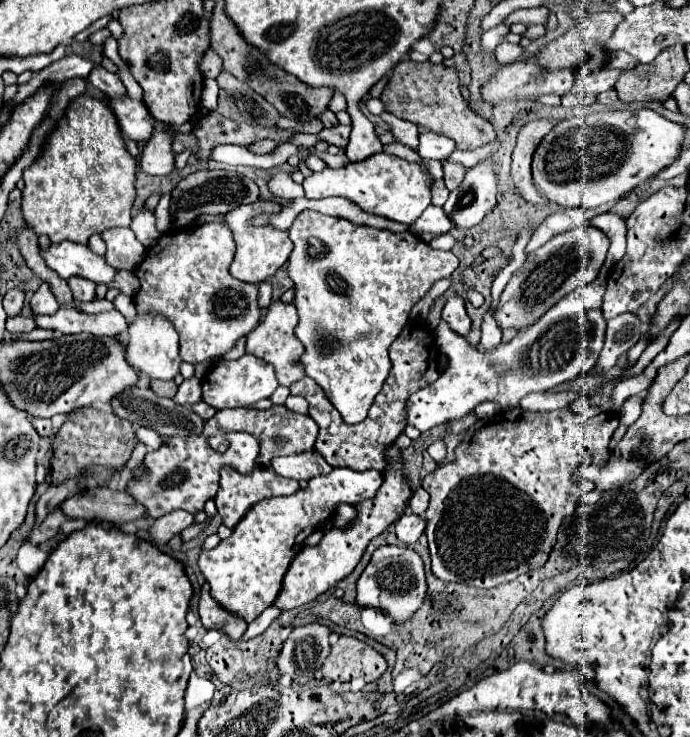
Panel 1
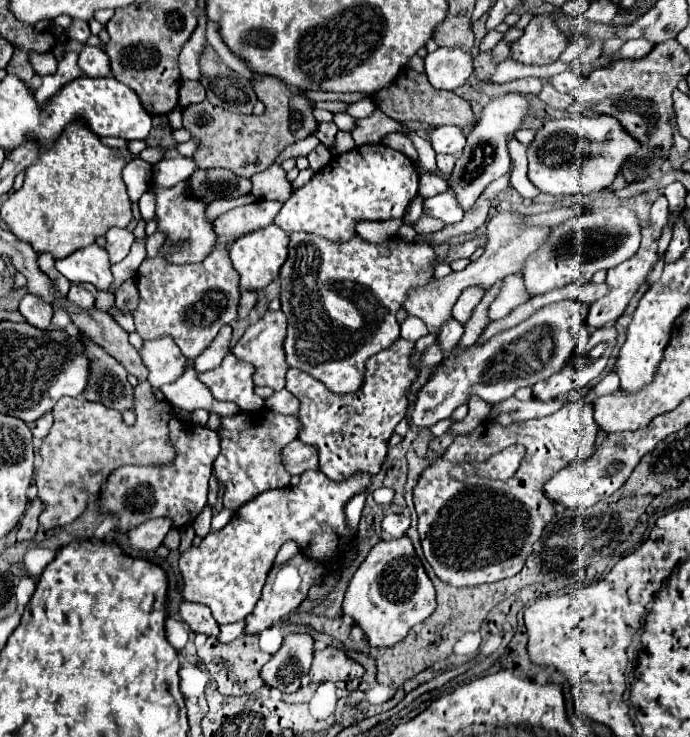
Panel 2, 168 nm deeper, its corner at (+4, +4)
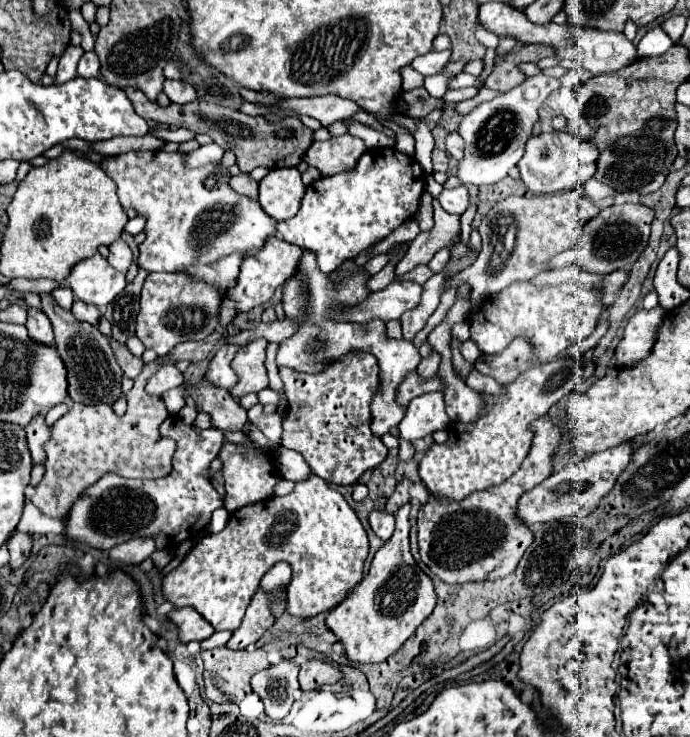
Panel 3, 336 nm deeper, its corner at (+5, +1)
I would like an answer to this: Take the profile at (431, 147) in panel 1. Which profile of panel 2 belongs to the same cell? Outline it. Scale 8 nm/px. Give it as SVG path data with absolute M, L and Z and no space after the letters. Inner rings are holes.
M456 126L434 128L428 134L428 140L436 154L460 154L466 144L466 138L462 136L460 128L456 128Z

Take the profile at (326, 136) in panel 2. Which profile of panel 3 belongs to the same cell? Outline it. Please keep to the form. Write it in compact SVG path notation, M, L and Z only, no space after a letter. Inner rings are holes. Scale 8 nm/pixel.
M345 133L341 137L331 137L329 141L315 141L309 147L305 161L309 167L319 169L321 177L329 177L351 171L365 151L367 147L359 137Z

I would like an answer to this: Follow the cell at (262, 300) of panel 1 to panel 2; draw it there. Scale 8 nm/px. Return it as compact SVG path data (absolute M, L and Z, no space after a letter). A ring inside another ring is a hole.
M242 290L240 308L238 308L238 318L246 318L248 312L254 308L256 300L258 300L258 292L246 292L246 290Z

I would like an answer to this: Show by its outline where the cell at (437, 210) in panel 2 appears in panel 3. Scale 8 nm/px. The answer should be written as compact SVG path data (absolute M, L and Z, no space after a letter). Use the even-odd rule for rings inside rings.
M455 187L455 189L443 189L439 195L439 201L447 213L463 215L469 207L469 191L467 187Z

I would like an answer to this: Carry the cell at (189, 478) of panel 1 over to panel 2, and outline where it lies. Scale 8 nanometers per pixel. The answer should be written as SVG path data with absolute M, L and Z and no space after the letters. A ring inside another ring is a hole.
M170 420L170 446L176 450L176 458L170 464L160 466L122 466L108 478L108 488L102 492L102 510L120 516L118 530L128 532L138 524L168 516L176 528L188 526L206 506L208 480L212 476L212 464L220 452L218 434L206 426L190 426L180 420Z

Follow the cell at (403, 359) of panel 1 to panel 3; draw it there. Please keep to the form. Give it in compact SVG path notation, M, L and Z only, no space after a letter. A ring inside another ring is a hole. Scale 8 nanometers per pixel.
M349 351L317 375L305 375L291 367L281 367L279 375L289 401L281 445L299 451L315 475L335 485L353 485L367 469L383 463L387 447L369 429L369 405L379 389L379 365L373 355Z

